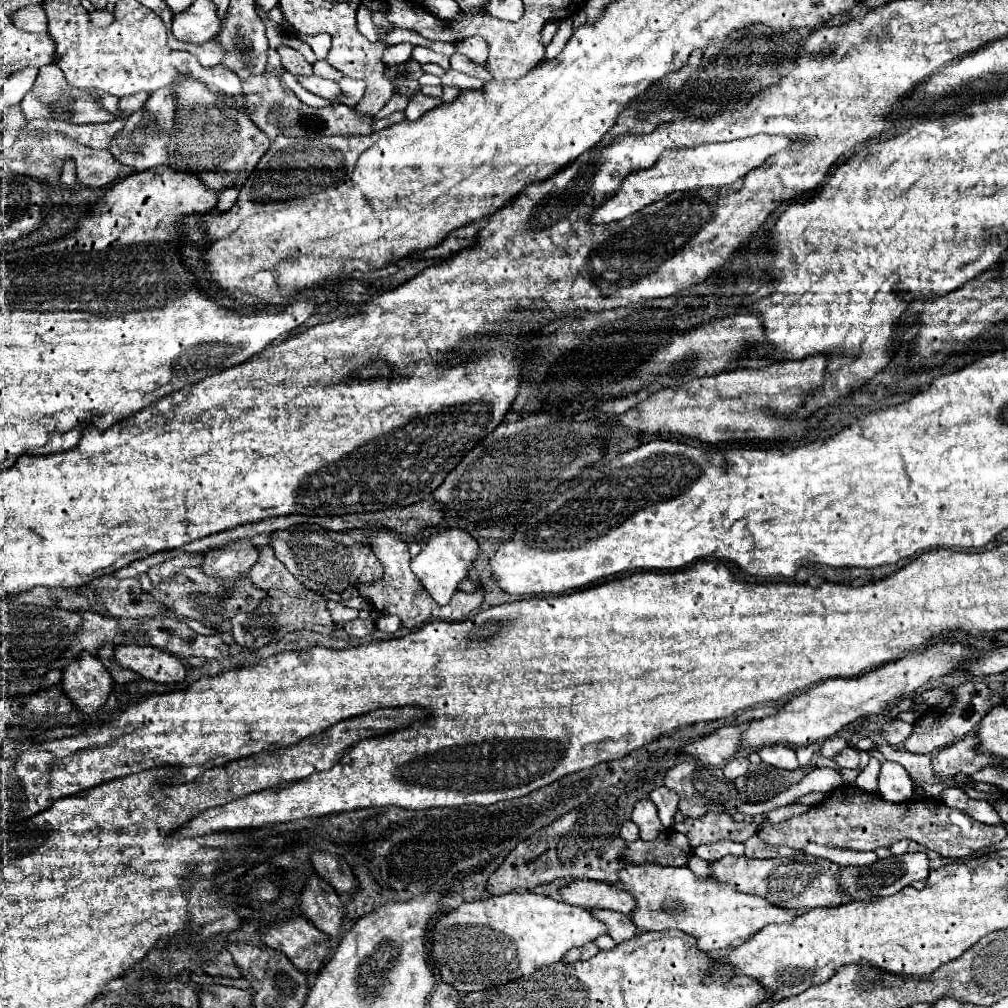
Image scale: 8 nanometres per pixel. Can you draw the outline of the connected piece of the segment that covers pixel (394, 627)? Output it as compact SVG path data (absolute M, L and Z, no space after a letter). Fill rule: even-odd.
M383 615L375 623L375 629L377 631L385 631L385 633L395 633L395 631L399 631L399 627L401 627L401 621L397 617L393 617L393 615Z

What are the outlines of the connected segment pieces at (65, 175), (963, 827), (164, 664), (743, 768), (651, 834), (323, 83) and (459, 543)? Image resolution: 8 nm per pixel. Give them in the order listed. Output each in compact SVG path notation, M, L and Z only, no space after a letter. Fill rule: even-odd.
M67 161L65 163L65 167L63 167L63 173L61 173L61 183L65 185L65 187L73 187L75 185L75 163L73 161Z
M841 785L825 801L813 805L809 811L795 815L783 823L761 823L757 831L759 839L769 845L783 845L803 851L807 843L819 843L825 847L853 849L853 851L875 851L879 847L891 847L901 839L913 839L941 857L967 857L981 847L989 847L1005 839L1001 825L985 825L975 821L971 815L951 809L941 801L905 801L887 803L877 793L861 791L855 785Z
M121 645L115 649L115 659L123 669L155 683L175 685L187 677L187 669L179 657L151 645Z
M739 755L739 757L731 759L731 761L723 767L723 773L725 773L725 777L727 777L727 779L735 781L737 777L745 775L745 773L747 773L747 769L749 769L749 761L747 761L743 755Z
M643 799L635 805L633 809L633 823L639 827L639 837L643 841L653 841L657 839L657 835L665 829L657 817L657 807L653 805L653 801Z
M297 77L297 81L311 93L323 97L323 99L329 99L329 101L337 101L341 97L341 89L335 81L329 81L329 79L323 79L323 77Z
M451 529L445 535L435 535L429 537L423 543L421 553L411 561L411 569L413 573L421 579L421 583L425 585L425 589L429 591L429 595L439 603L439 605L447 605L453 597L453 593L457 591L457 585L467 577L471 565L475 563L477 555L479 555L479 543L463 529Z

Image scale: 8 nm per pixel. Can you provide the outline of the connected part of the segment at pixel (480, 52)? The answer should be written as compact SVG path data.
M477 35L475 37L469 37L465 41L459 41L457 43L457 49L459 49L459 53L467 55L471 61L475 61L479 65L485 65L487 55L489 55L487 41L483 37L477 37Z

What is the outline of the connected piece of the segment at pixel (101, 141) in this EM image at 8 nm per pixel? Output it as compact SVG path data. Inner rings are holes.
M31 119L25 131L37 129L37 131L61 131L73 141L81 141L85 145L97 147L97 149L109 149L111 139L117 131L125 127L125 119L113 119L107 123L87 123L87 125L75 125L61 119Z

